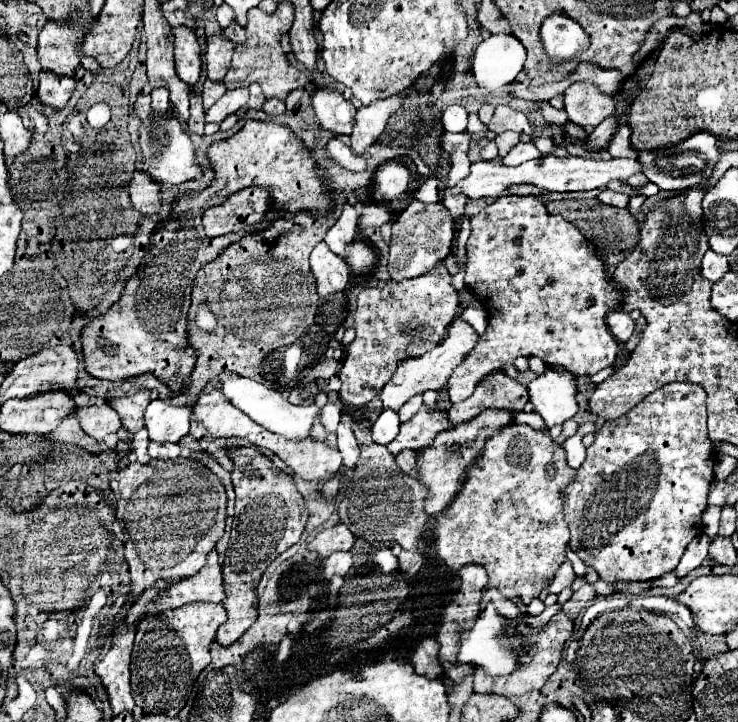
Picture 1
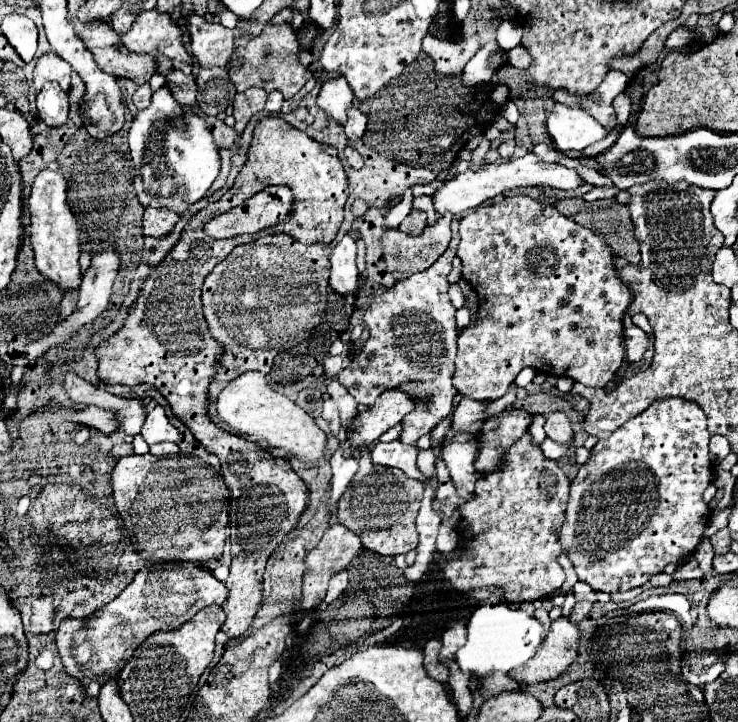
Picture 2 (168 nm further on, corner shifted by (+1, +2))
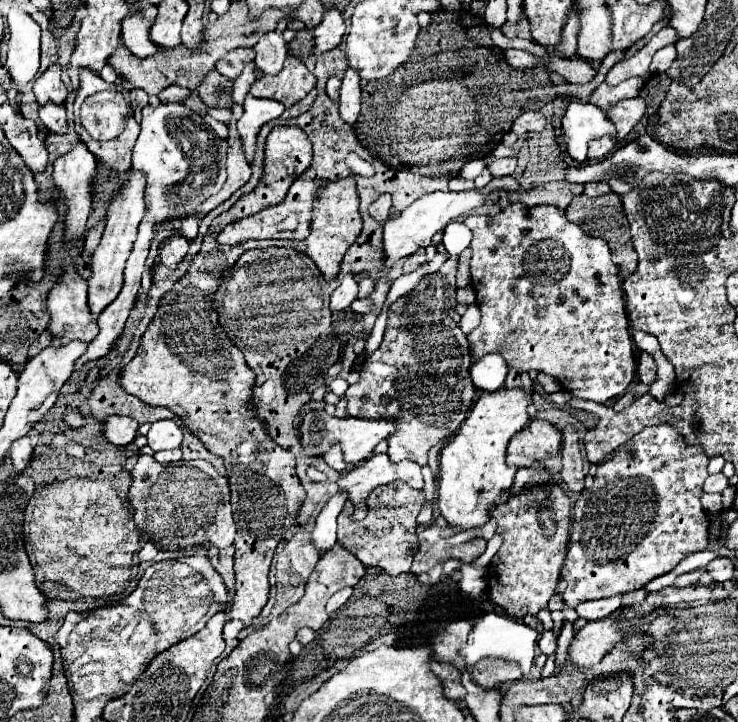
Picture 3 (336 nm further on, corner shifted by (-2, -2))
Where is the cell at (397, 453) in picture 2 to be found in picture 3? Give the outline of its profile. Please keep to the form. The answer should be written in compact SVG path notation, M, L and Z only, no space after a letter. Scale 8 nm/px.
M374 454L370 460L362 462L360 466L354 466L352 470L348 470L344 476L338 478L336 486L338 492L344 492L348 502L352 502L354 506L352 518L364 520L368 514L366 500L370 492L380 484L390 484L392 480L404 480L418 490L424 486L418 464L410 460L394 464L386 454Z

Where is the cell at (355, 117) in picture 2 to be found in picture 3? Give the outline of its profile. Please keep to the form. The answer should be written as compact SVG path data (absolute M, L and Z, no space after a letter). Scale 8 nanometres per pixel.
M354 66L346 68L346 74L342 78L342 86L340 86L340 116L354 126L358 114L360 114L360 78L358 78L358 70L354 70Z

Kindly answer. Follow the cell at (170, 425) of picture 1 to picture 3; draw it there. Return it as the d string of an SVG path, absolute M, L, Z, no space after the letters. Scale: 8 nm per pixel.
M158 420L152 424L148 432L148 446L154 452L178 448L180 444L182 444L182 430L174 420Z

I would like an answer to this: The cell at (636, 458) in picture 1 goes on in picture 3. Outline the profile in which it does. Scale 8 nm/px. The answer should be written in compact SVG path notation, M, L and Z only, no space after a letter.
M670 424L644 428L628 444L620 446L610 460L600 464L594 476L594 486L590 490L582 490L574 504L574 544L570 546L564 562L564 604L576 608L586 600L600 600L620 592L638 590L656 576L676 568L676 564L688 554L704 550L708 546L710 524L708 514L700 504L702 484L708 478L706 468L708 456L702 446L688 446Z

